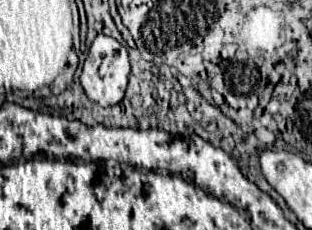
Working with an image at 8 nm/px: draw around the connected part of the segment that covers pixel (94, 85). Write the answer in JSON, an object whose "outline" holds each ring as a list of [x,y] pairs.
{"outline":[[[97,35],[95,41],[89,47],[89,55],[85,59],[83,71],[81,71],[81,85],[85,89],[85,95],[99,103],[101,107],[111,107],[117,105],[127,89],[127,77],[129,77],[129,59],[127,59],[127,49],[117,43],[113,37],[107,35]]]}

